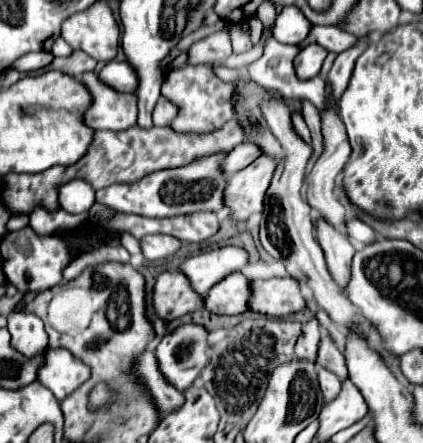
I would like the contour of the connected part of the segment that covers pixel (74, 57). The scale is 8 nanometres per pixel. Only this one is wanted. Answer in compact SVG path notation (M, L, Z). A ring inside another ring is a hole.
M74 51L70 57L54 57L54 61L48 65L45 71L62 71L70 77L82 77L86 71L92 71L96 67L96 61L90 59L82 51Z

